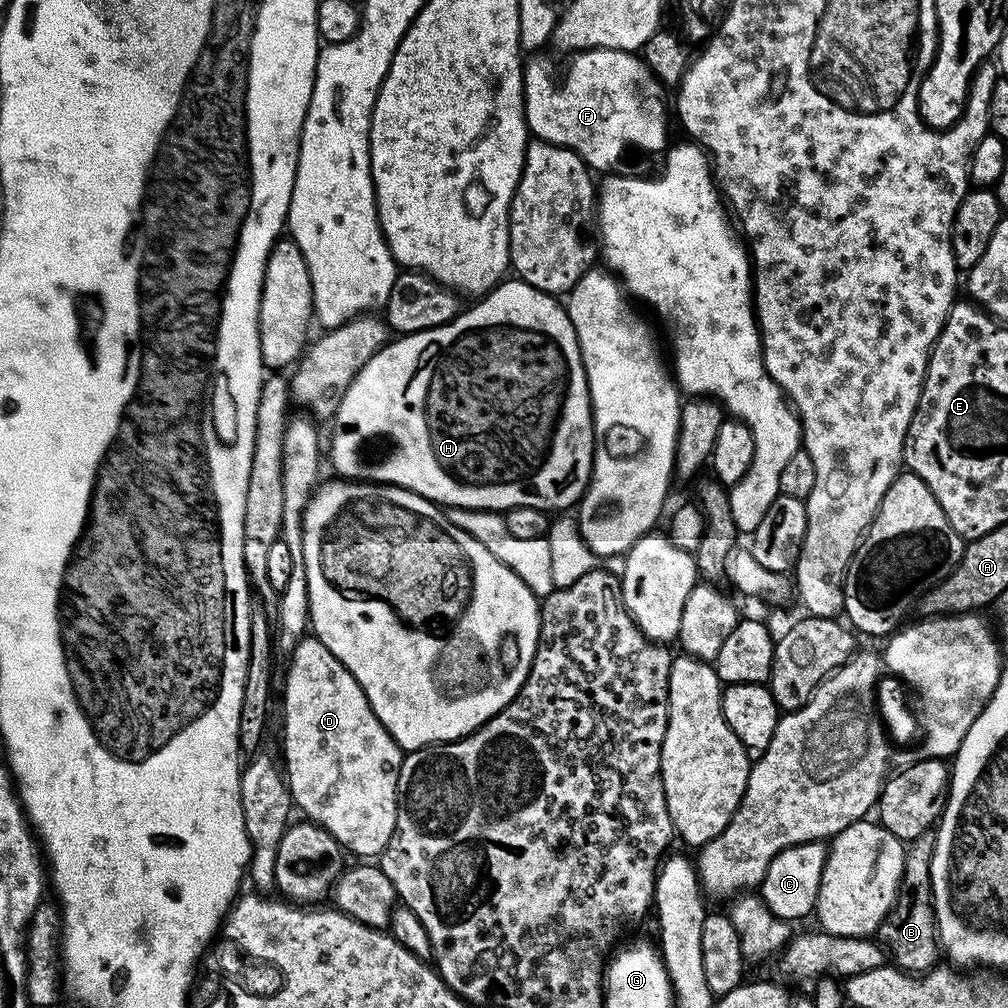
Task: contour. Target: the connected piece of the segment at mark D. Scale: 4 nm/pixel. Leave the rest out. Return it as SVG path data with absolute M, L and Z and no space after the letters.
M305 635L298 641L296 649L290 653L290 660L292 665L284 680L283 763L295 807L299 811L301 808L311 823L326 829L340 843L341 849L352 851L356 858L379 857L394 834L398 774L405 753L378 722L354 674L350 674L350 670L346 670L315 635Z

